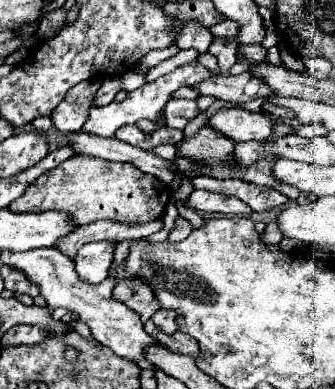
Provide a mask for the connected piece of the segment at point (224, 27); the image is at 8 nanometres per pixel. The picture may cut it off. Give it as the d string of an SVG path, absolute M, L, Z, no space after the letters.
M226 18L224 22L220 22L220 24L216 24L216 26L210 28L210 34L212 34L212 36L226 36L226 38L234 38L236 32L238 32L238 24L234 24L234 22L228 20L228 18Z

